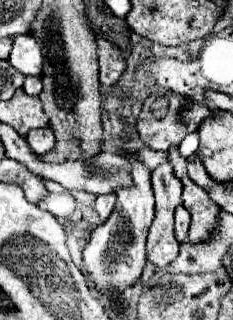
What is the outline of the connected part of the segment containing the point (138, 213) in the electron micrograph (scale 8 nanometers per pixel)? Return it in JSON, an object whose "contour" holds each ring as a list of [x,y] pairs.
{"contour":[[[124,150],[122,156],[130,162],[132,186],[116,190],[118,200],[114,212],[102,226],[92,230],[90,242],[84,248],[84,266],[102,296],[122,294],[126,288],[136,284],[146,266],[146,236],[154,220],[154,194],[150,184],[152,170],[138,162],[134,150]]]}

